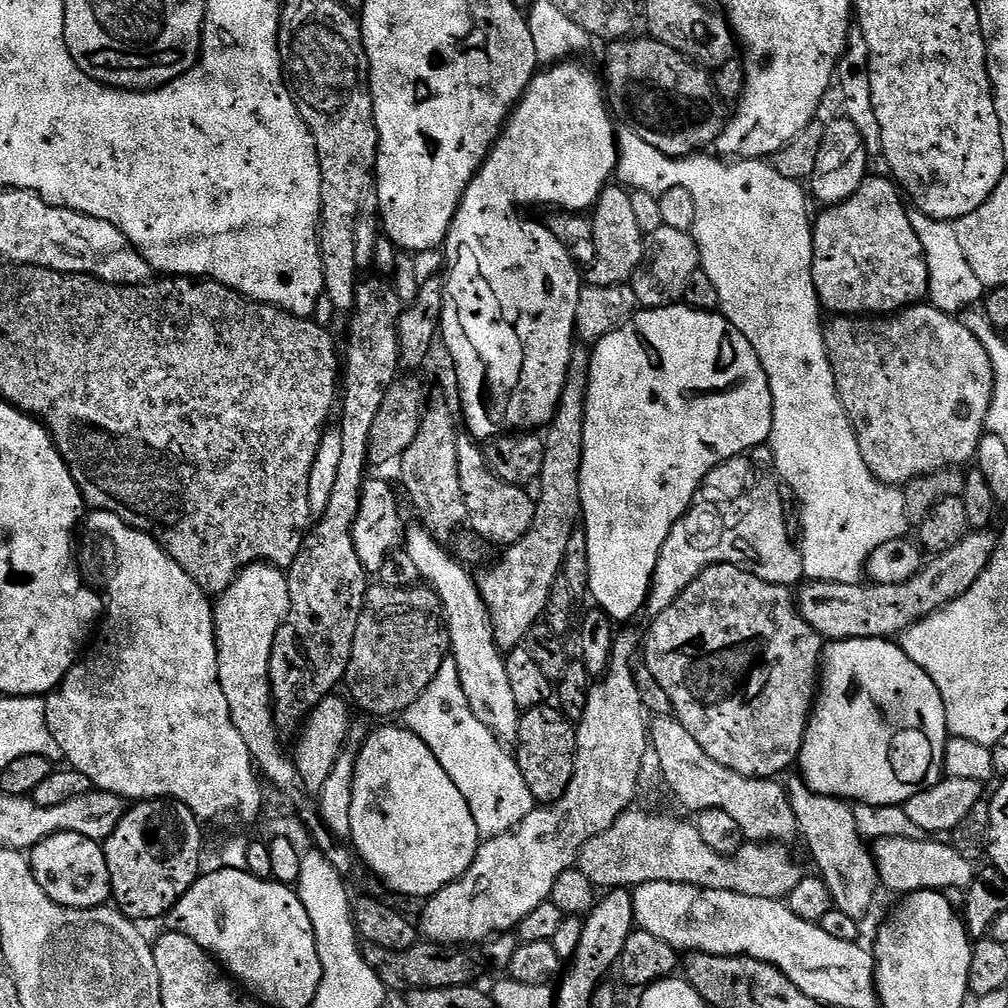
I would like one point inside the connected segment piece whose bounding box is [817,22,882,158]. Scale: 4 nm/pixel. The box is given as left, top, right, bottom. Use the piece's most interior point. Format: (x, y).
(850, 87)

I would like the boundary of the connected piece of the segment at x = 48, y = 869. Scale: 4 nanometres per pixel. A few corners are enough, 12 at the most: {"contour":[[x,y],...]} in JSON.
{"contour":[[59,832],[30,852],[32,873],[63,908],[112,895],[103,847]]}

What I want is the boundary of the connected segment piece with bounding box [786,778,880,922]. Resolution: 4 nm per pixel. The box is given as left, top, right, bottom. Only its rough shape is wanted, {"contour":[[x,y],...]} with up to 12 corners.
{"contour":[[786,784],[799,839],[857,922],[880,876],[853,805]]}

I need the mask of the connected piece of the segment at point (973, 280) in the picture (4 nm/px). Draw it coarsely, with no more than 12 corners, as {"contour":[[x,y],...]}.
{"contour":[[915,208],[908,217],[927,259],[929,303],[955,316],[986,285],[955,225]]}

